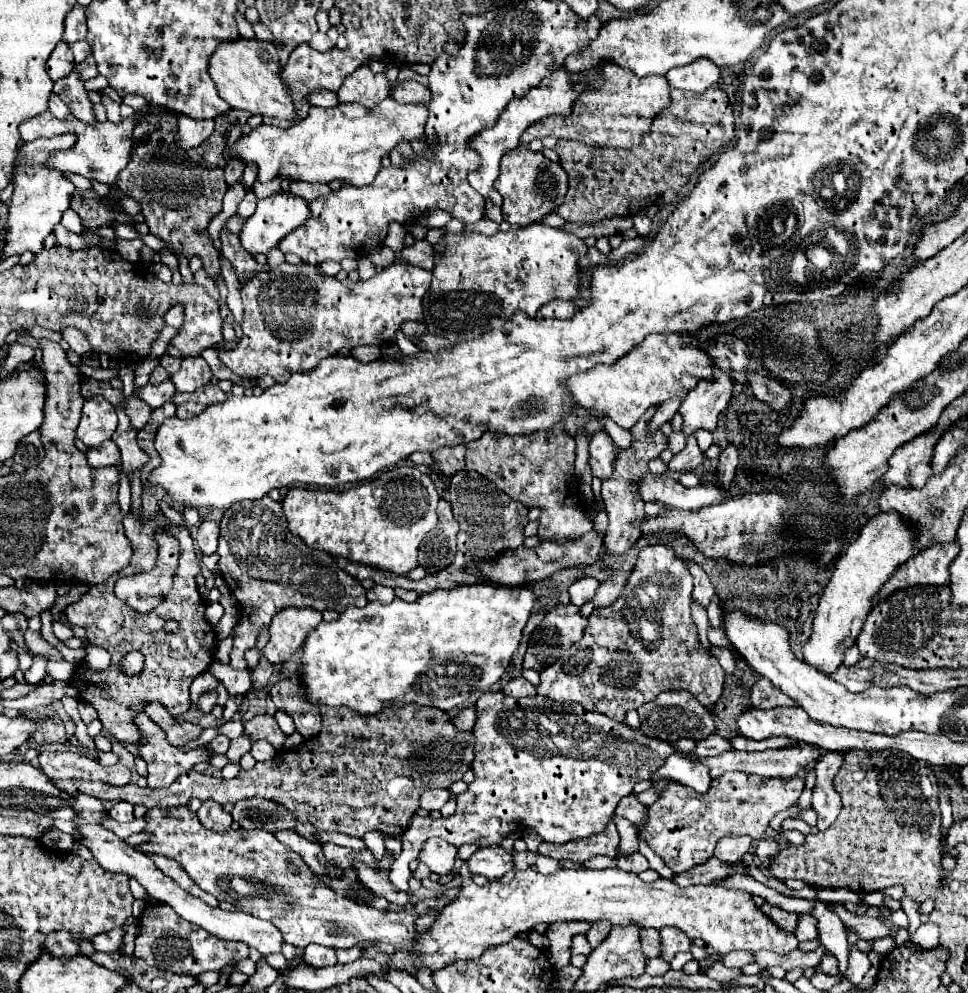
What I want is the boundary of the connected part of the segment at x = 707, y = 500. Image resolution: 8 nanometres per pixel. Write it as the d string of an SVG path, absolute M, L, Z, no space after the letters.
M645 473L639 481L635 481L635 485L637 485L639 497L643 497L645 503L657 501L657 503L663 503L665 507L677 507L677 509L689 509L689 511L719 503L725 497L729 497L729 491L709 483L687 489L667 473L665 475Z

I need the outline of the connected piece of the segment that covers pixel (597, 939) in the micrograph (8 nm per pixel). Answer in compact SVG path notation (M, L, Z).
M599 921L599 923L595 923L595 925L591 925L591 929L589 929L589 933L585 935L587 937L587 941L589 941L589 945L591 947L597 947L605 937L607 937L607 933L611 931L611 923L607 923L607 921Z

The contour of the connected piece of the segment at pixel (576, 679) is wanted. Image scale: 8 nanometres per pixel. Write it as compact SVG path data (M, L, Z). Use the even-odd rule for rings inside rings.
M667 545L643 547L619 599L613 605L595 609L589 615L587 629L583 631L581 641L577 641L563 657L541 671L541 685L537 687L537 693L559 703L579 703L583 705L583 709L603 713L615 721L623 721L627 711L653 701L661 691L673 689L687 689L699 703L711 707L721 697L725 671L721 669L719 661L699 643L697 627L691 616L692 591L693 577L689 575L685 563L673 553L673 549L669 549ZM639 647L645 647L645 669L643 663L639 663L637 667L633 659L633 655L639 653Z

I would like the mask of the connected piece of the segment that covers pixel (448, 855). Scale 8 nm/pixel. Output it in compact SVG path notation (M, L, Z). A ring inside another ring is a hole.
M427 839L425 841L425 865L435 875L447 875L453 869L457 855L457 847L443 839Z

